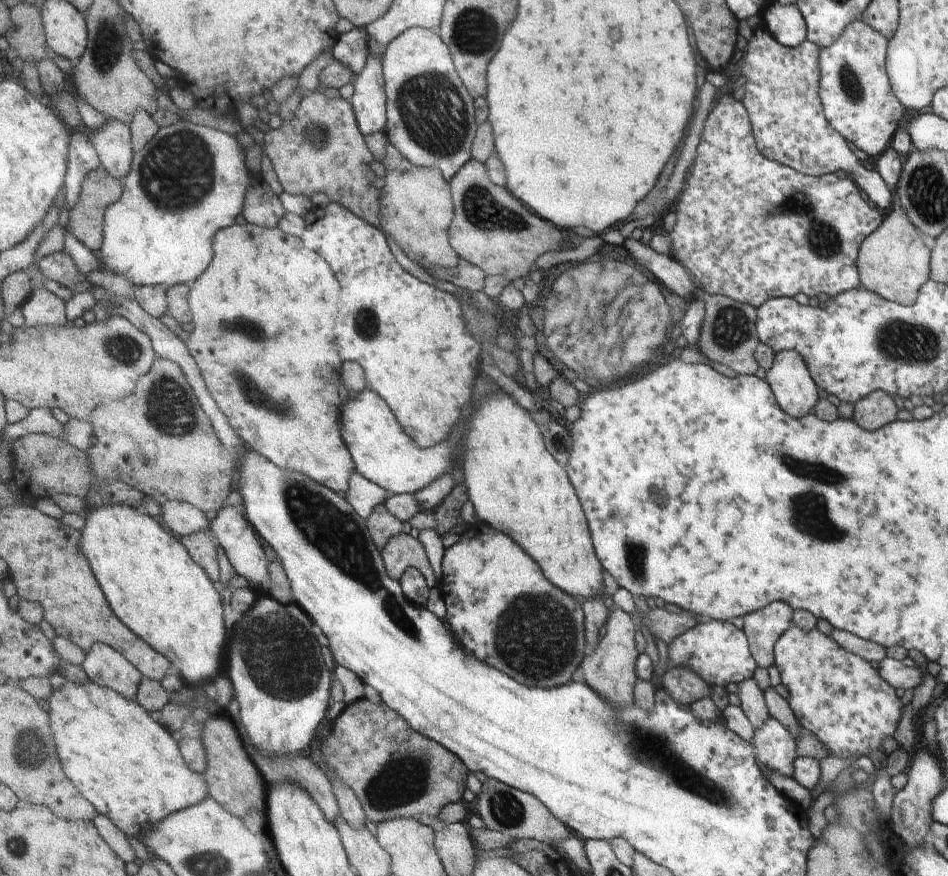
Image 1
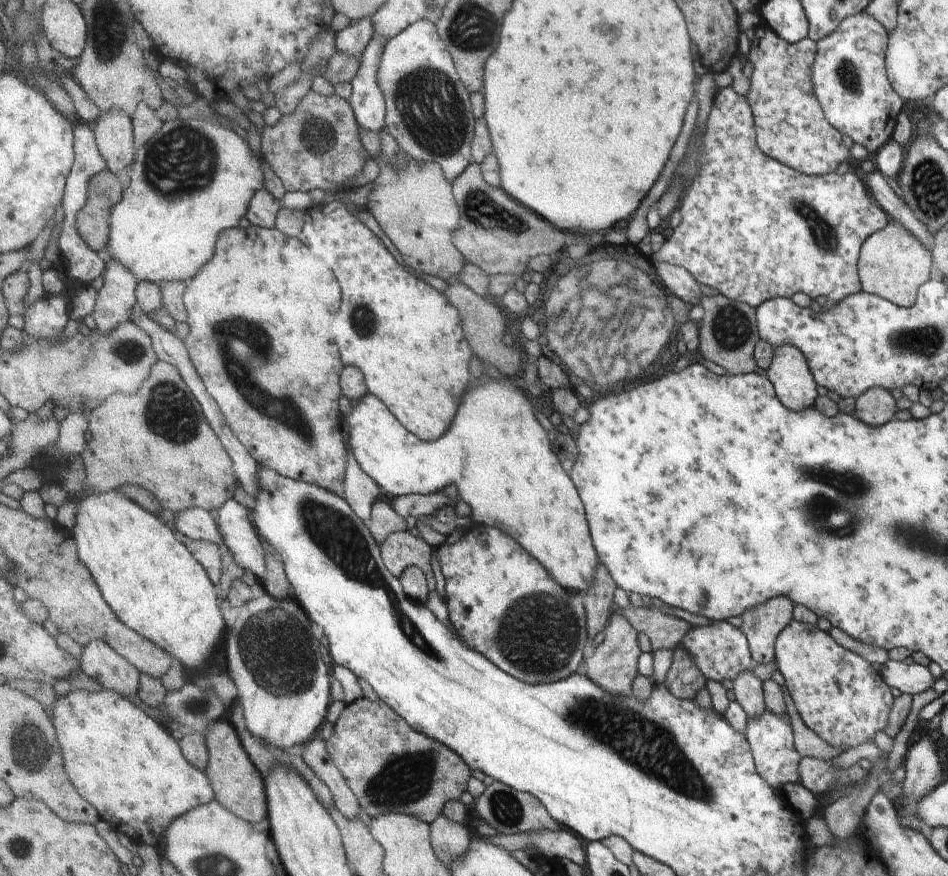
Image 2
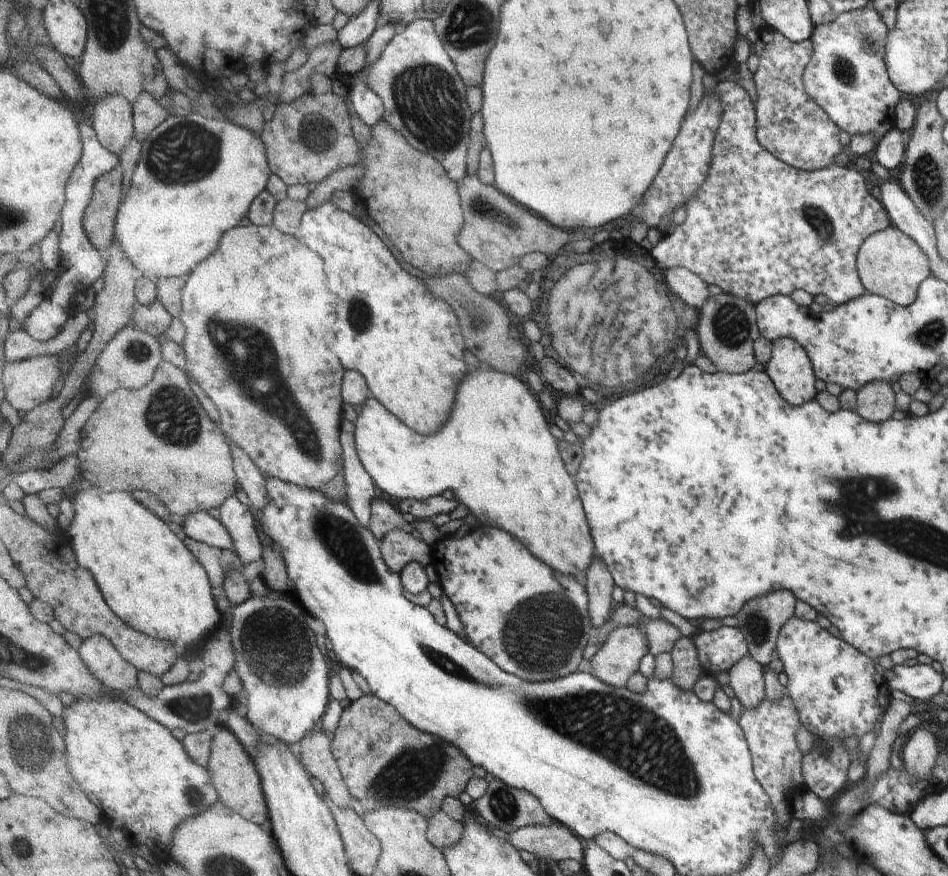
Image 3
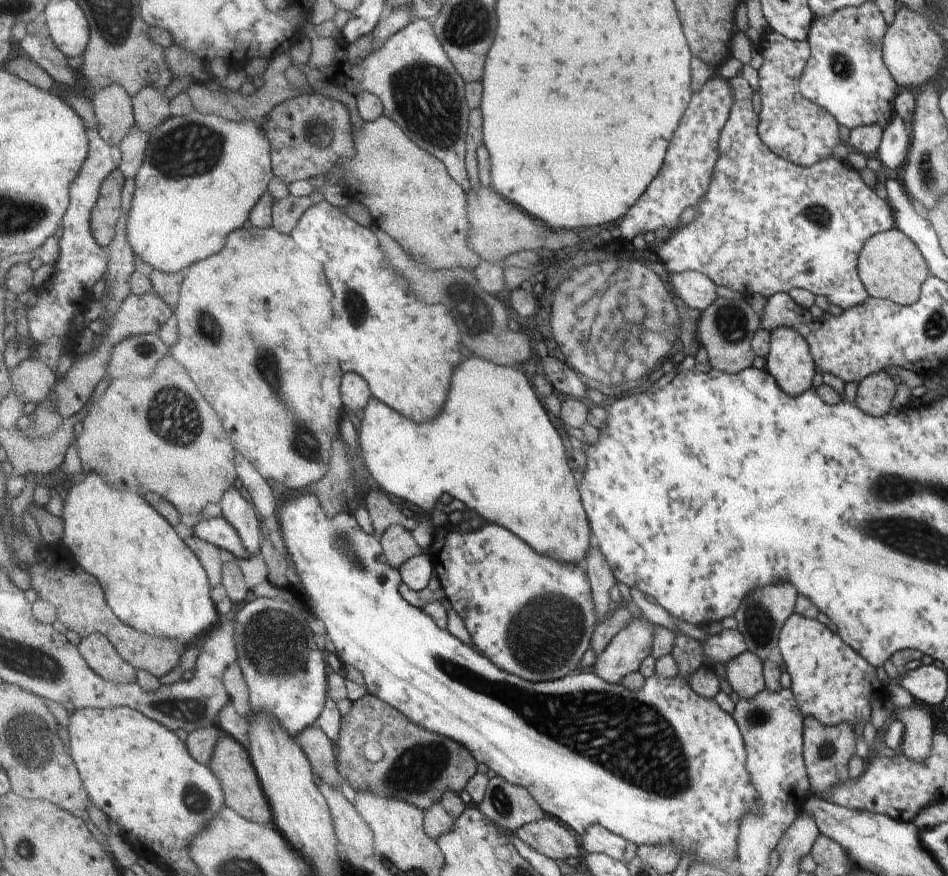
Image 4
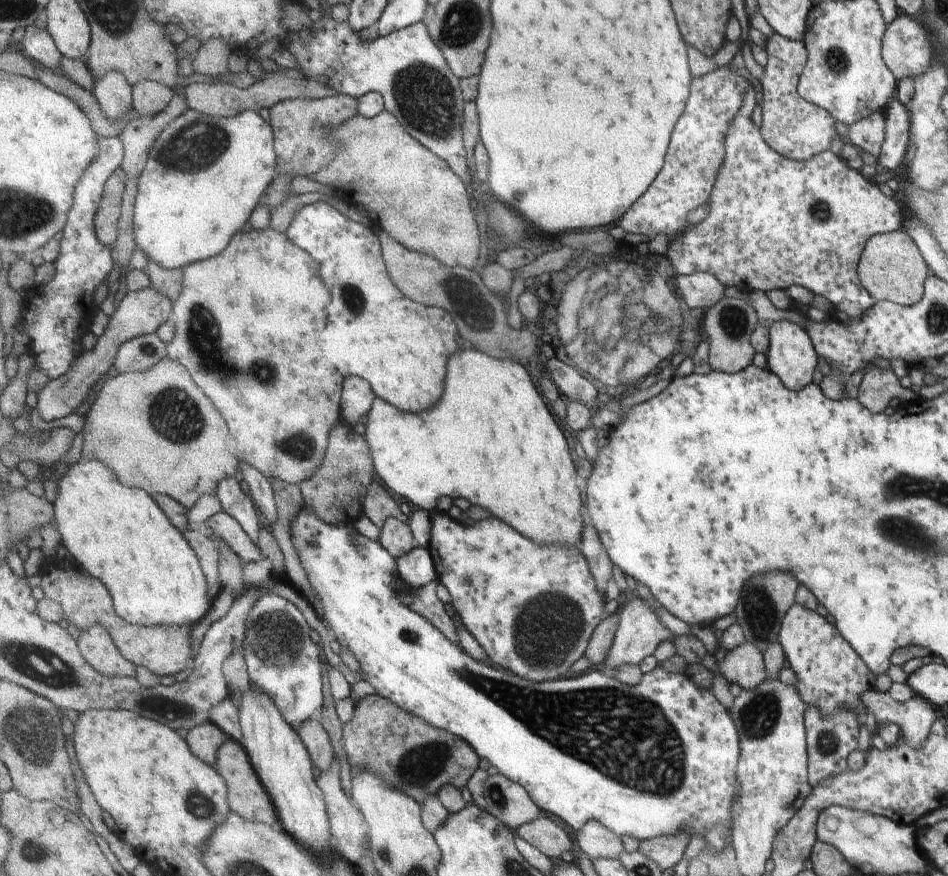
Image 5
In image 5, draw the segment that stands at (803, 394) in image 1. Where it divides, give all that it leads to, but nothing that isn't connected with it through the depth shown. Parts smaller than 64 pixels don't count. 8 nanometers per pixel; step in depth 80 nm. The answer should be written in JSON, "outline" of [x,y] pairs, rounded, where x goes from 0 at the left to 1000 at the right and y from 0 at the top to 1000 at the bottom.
{"outline":[[[815,366],[810,374],[810,396],[806,405],[808,421],[813,424],[830,445],[842,446],[855,437],[855,427],[862,418],[861,404],[851,380],[839,369]]]}

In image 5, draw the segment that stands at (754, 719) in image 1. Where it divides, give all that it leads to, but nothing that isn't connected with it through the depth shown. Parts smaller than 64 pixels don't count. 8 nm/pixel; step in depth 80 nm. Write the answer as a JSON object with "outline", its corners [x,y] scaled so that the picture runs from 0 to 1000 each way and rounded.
{"outline":[[[787,731],[777,741],[767,743],[757,766],[770,781],[777,781],[782,789],[793,789],[808,775],[804,747]]]}

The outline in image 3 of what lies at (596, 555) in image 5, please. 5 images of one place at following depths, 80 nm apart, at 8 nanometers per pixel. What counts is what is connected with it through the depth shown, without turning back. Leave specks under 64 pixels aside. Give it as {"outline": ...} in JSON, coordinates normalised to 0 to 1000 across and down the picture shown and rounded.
{"outline":[[[629,635],[622,650],[617,655],[621,699],[626,717],[632,719],[645,704],[647,699],[647,671],[650,664],[640,643]]]}

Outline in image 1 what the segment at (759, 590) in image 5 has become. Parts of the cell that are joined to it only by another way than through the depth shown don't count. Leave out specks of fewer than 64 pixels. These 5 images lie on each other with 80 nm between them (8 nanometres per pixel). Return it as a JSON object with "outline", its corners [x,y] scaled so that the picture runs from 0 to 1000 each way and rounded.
{"outline":[[[815,686],[807,694],[784,703],[784,719],[790,733],[791,745],[801,763],[816,758],[816,736],[821,726],[835,710],[835,694],[827,687]]]}

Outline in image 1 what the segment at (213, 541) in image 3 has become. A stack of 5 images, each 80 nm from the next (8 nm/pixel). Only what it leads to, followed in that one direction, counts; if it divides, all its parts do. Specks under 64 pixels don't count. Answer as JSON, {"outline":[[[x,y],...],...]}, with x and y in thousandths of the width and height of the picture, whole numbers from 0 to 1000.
{"outline":[[[176,572],[170,578],[167,594],[176,605],[185,606],[191,612],[223,606],[223,594],[216,589],[216,584],[195,572]]]}

